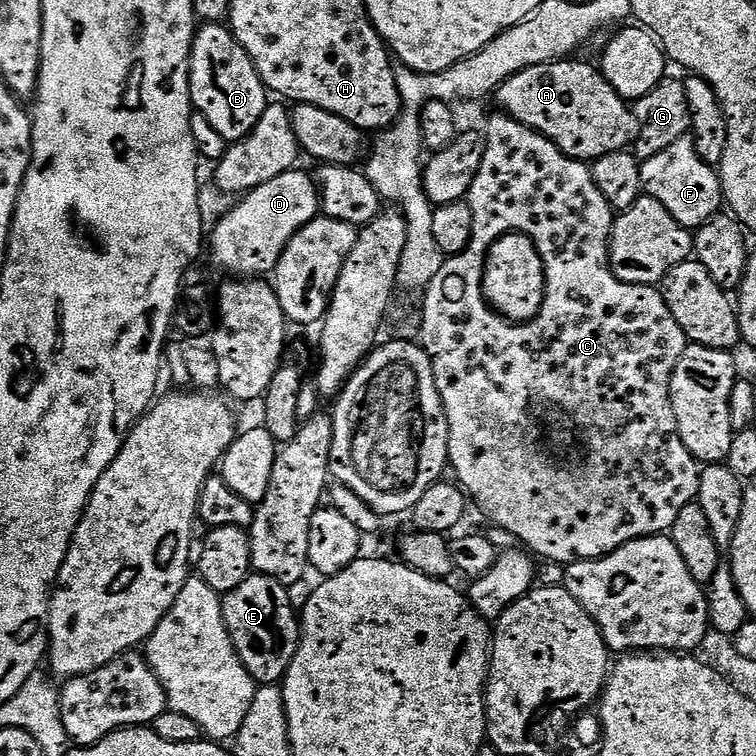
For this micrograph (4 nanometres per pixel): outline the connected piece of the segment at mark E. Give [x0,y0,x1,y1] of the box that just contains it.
[223,575,300,685]

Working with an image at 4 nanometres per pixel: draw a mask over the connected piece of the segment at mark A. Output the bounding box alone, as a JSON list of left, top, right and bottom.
[494,59,634,162]

